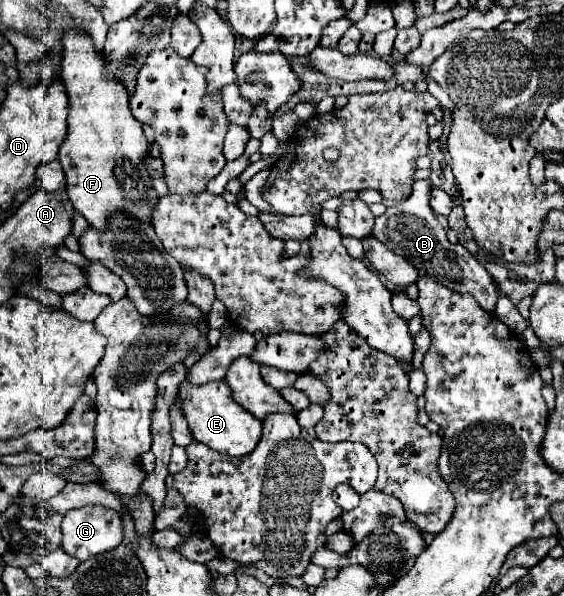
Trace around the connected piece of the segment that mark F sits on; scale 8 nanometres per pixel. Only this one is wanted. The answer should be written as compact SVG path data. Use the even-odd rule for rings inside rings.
M68 28L62 34L60 56L62 56L62 82L66 84L66 92L70 98L70 114L68 114L68 136L60 146L58 160L66 174L66 194L72 206L94 228L104 228L108 214L116 210L124 210L132 216L138 216L144 222L152 222L152 204L156 204L158 196L152 190L148 172L140 164L142 158L148 154L148 142L140 122L130 114L126 88L114 76L108 74L108 58L106 54L94 48L94 40L92 36L88 36L86 30Z

